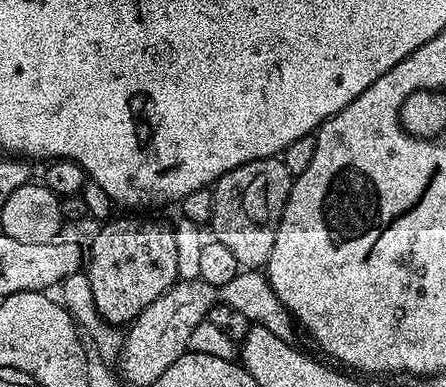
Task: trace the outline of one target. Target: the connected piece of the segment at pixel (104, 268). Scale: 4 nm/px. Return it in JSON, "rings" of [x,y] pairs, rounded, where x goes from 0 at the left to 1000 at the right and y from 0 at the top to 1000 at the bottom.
{"rings":[[[262,568],[229,576],[209,610],[200,641],[195,630],[195,711],[204,729],[204,760],[213,770],[217,809],[238,837],[287,842],[357,760],[372,755],[401,721],[406,693],[406,641],[397,610],[379,589],[350,579],[343,568]]]}

